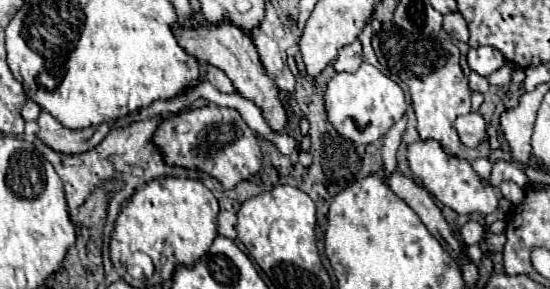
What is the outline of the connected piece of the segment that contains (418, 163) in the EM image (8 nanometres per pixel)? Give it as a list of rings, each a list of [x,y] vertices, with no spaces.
[[[414,141],[408,145],[408,163],[412,173],[422,181],[422,185],[438,197],[438,201],[456,213],[494,213],[498,207],[500,191],[496,187],[484,187],[480,183],[480,177],[472,169],[472,165],[466,159],[458,159],[452,155],[446,155],[442,147],[436,141]]]

